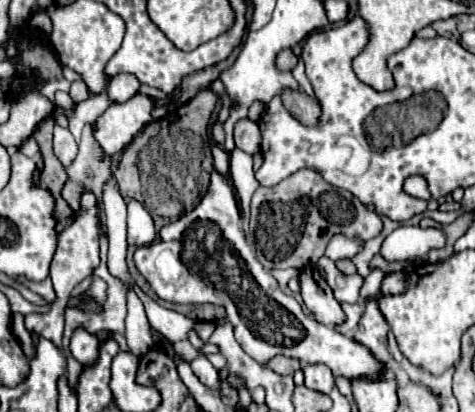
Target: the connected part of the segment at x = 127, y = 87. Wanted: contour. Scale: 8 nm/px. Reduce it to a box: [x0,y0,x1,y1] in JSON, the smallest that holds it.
[107,73,141,103]

